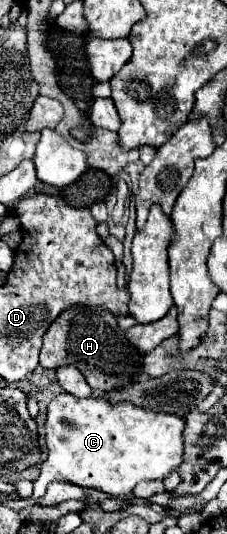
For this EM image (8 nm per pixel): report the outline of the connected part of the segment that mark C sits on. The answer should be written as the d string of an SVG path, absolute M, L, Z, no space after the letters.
M59 394L47 408L47 460L35 488L47 486L47 480L67 480L77 486L105 490L111 496L127 496L143 480L165 480L169 472L183 462L185 420L153 412L133 404L109 404L107 398L77 398Z

